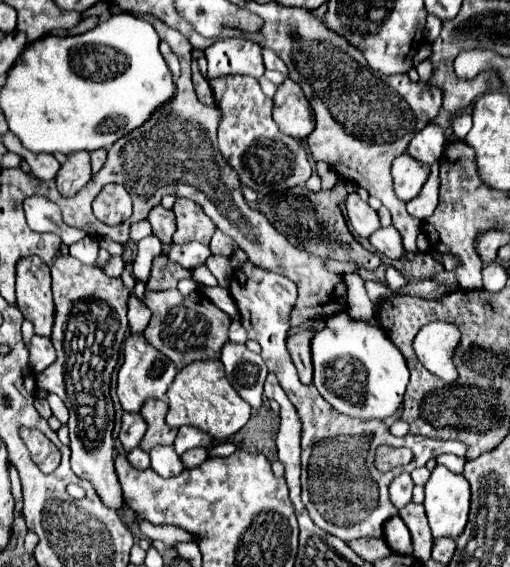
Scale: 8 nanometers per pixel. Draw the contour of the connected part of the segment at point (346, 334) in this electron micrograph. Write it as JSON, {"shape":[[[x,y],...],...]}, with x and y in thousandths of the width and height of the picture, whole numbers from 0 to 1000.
{"shape":[[[663,549],[647,556],[639,577],[612,594],[608,616],[616,679],[663,728],[714,739],[757,739],[784,721],[800,679],[800,647],[784,616],[745,577],[698,566],[678,549]]]}

